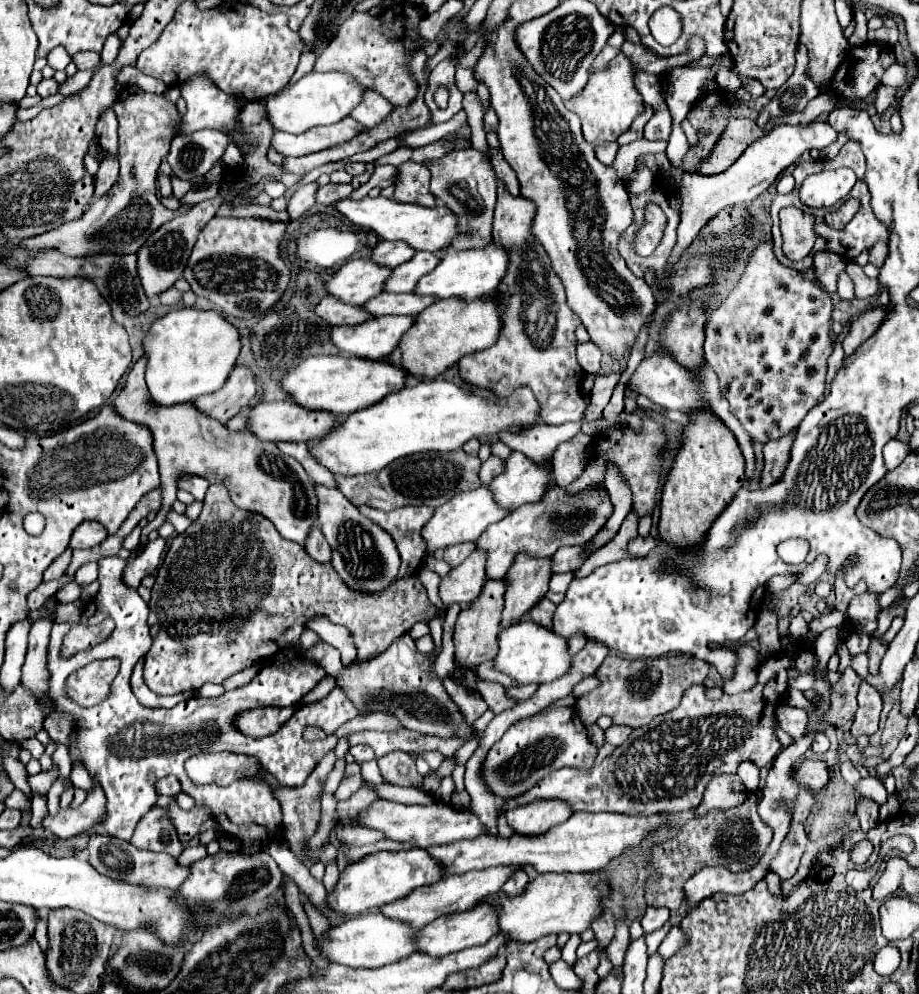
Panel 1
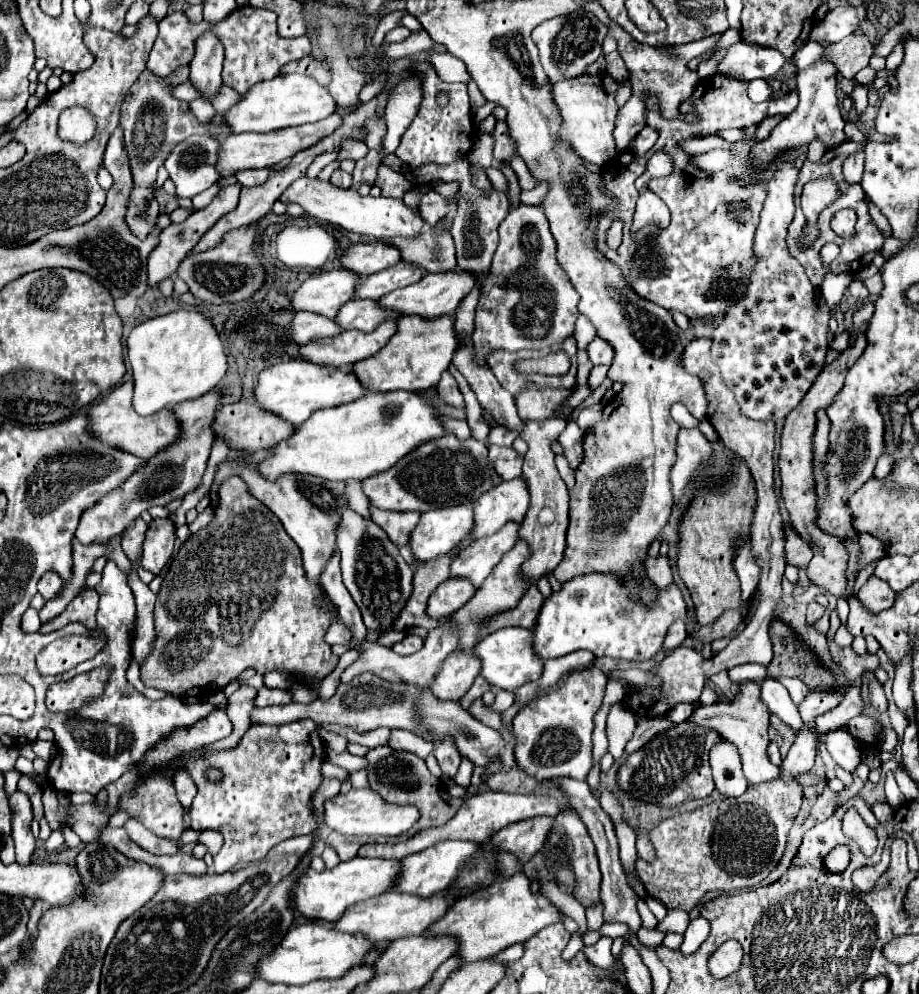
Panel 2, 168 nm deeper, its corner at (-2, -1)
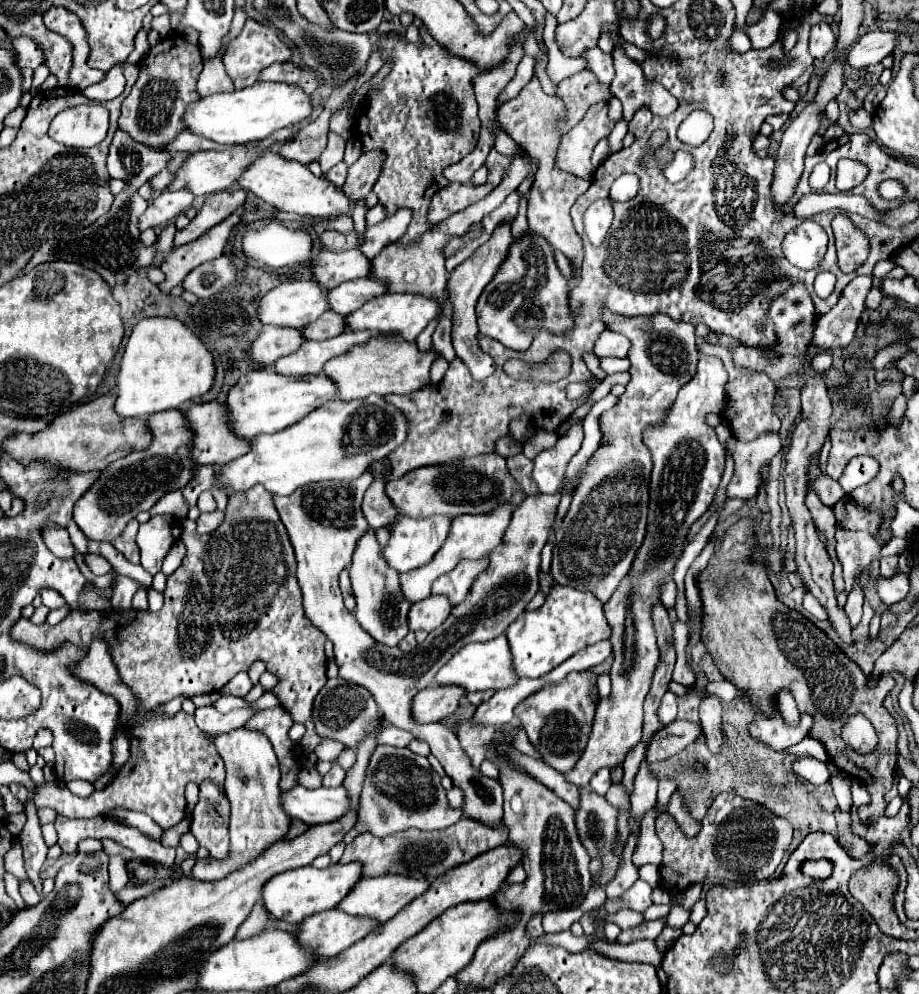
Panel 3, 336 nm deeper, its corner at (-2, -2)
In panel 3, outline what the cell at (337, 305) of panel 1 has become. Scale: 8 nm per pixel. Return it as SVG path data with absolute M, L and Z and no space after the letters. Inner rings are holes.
M263 327L251 345L251 355L263 367L271 367L279 357L293 353L303 343L305 341L299 337L299 329Z

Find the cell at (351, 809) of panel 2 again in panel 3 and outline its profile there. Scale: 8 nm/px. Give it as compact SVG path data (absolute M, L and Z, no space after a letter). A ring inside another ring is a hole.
M297 785L281 795L281 803L289 817L301 819L307 825L339 821L339 817L353 811L351 797L345 787L307 789Z

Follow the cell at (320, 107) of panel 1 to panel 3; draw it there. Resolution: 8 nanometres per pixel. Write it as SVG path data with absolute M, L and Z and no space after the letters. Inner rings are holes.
M257 81L255 85L245 87L241 91L215 93L211 97L199 99L197 103L191 103L187 107L185 121L191 131L213 139L215 143L239 145L249 141L261 141L279 129L293 127L295 123L307 119L311 115L311 109L311 97L303 93L299 85Z

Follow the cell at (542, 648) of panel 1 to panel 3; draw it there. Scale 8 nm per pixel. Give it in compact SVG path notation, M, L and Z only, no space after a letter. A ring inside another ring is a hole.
M499 635L485 643L465 645L455 657L445 663L437 673L437 683L441 685L461 685L465 691L485 691L485 689L503 689L511 687L519 681L515 677L515 669L511 669L511 649L507 645L507 637Z

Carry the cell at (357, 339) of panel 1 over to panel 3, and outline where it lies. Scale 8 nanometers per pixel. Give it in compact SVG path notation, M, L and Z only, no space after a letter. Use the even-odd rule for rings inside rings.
M345 331L333 339L327 341L305 341L301 349L287 357L279 357L275 361L275 371L283 375L319 375L323 373L323 365L331 357L339 357L339 353L347 353L347 349L353 349L355 345L363 345L363 341L369 341L371 333L359 331L351 333Z

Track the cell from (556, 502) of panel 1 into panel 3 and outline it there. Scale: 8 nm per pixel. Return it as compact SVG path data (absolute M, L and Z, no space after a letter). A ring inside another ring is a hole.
M481 557L479 561L459 561L455 569L433 583L433 593L447 595L453 605L463 603L467 593L471 591L471 585L475 583L475 577L483 573L483 567L487 567L487 557Z

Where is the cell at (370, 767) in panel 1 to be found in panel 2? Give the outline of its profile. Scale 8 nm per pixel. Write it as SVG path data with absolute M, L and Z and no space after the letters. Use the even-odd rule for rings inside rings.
M327 750L327 760L335 766L343 766L343 770L347 772L353 772L353 770L361 770L365 768L365 758L359 758L359 756L353 756L349 752L343 752L343 754L337 754L333 750Z

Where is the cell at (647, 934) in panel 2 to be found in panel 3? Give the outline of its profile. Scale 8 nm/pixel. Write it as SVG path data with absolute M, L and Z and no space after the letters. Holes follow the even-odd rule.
M673 907L665 917L665 925L675 927L675 929L681 929L687 921L689 921L689 911L685 911L681 907Z

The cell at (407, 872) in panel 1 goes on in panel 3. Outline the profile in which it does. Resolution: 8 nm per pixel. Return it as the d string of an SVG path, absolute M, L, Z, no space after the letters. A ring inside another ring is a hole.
M357 861L347 865L341 865L341 863L329 865L327 869L299 867L299 869L275 875L263 887L263 905L277 919L283 919L289 923L301 923L303 919L315 913L335 909L339 901L343 901L343 897L359 883L361 877L363 877L363 865L359 865Z

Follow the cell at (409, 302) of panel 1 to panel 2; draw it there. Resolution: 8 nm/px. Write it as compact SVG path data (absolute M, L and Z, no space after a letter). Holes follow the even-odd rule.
M349 300L337 312L335 322L341 330L357 328L357 330L369 332L369 330L375 330L375 326L387 318L399 318L399 316L387 316L387 312L379 312L373 300Z

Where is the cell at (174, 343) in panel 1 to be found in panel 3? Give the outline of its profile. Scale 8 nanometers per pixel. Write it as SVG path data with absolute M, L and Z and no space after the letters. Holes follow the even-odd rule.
M175 317L143 319L133 327L131 337L125 345L125 353L121 359L121 371L117 375L119 395L117 395L115 411L121 417L143 417L143 419L147 419L149 415L153 415L157 411L177 409L185 401L191 401L195 397L205 395L211 389L213 381L215 381L215 359L213 359L211 351L203 345L203 341L187 325L183 325Z

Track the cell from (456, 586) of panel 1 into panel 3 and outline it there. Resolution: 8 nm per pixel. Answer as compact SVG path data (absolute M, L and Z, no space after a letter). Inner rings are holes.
M431 595L411 607L409 617L407 617L409 629L411 631L417 631L417 629L433 631L449 617L451 609L453 609L453 605L451 605L451 601L447 601L447 597Z

